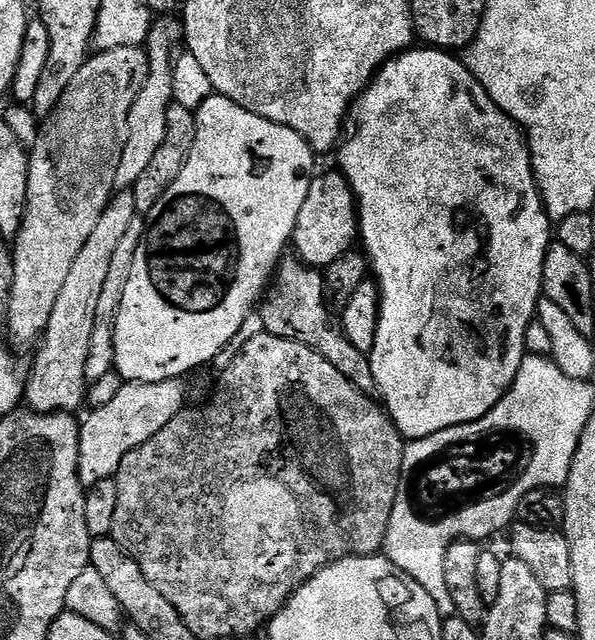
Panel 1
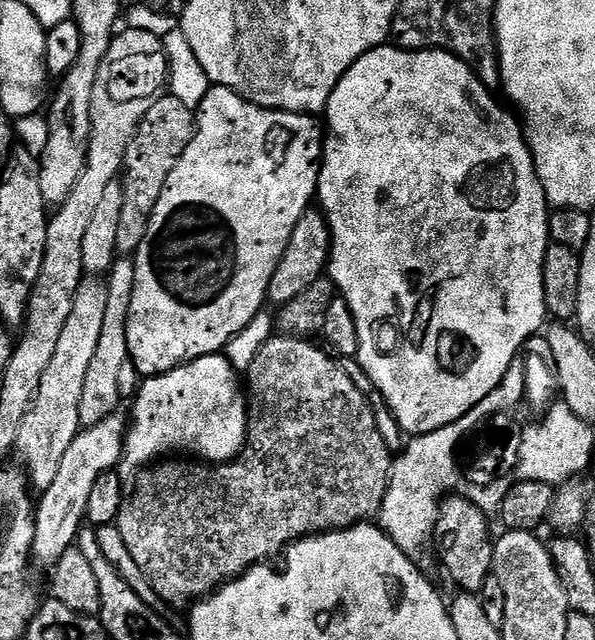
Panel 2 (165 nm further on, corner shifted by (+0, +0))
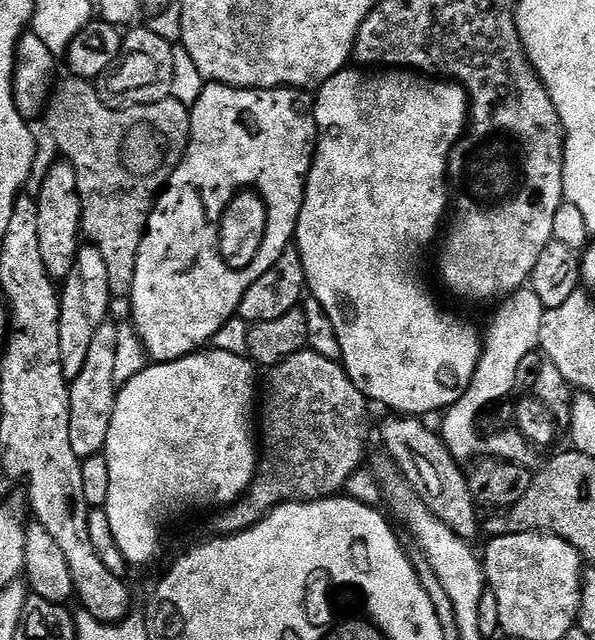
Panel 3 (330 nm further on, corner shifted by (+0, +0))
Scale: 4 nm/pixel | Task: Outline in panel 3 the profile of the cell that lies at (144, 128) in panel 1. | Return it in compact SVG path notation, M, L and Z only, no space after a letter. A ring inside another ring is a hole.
M88 242L79 249L76 255L76 264L63 281L60 292L60 325L58 334L62 345L62 370L68 381L78 378L82 374L82 366L86 363L86 358L90 351L90 345L94 343L94 334L98 334L98 326L102 326L108 319L108 307L114 303L114 297L110 290L110 273L106 270L106 258L102 256L102 250L95 244Z

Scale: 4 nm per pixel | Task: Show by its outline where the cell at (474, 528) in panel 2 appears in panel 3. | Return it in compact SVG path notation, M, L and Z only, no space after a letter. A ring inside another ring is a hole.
M392 414L389 417L380 428L383 451L411 482L422 502L430 506L430 514L442 518L442 522L446 522L454 534L469 542L475 541L475 536L482 532L482 516L476 513L478 505L470 494L465 469L460 469L461 461L444 445L444 438L439 431L435 427L427 428L423 419L403 414Z

